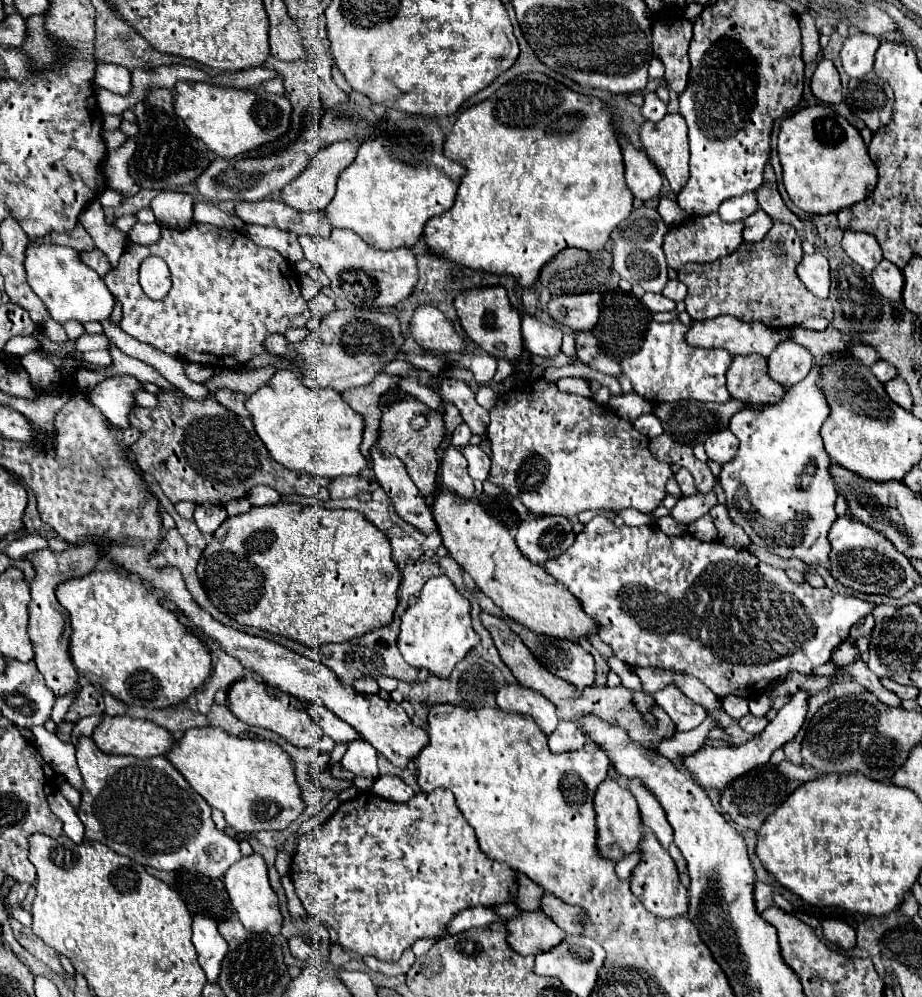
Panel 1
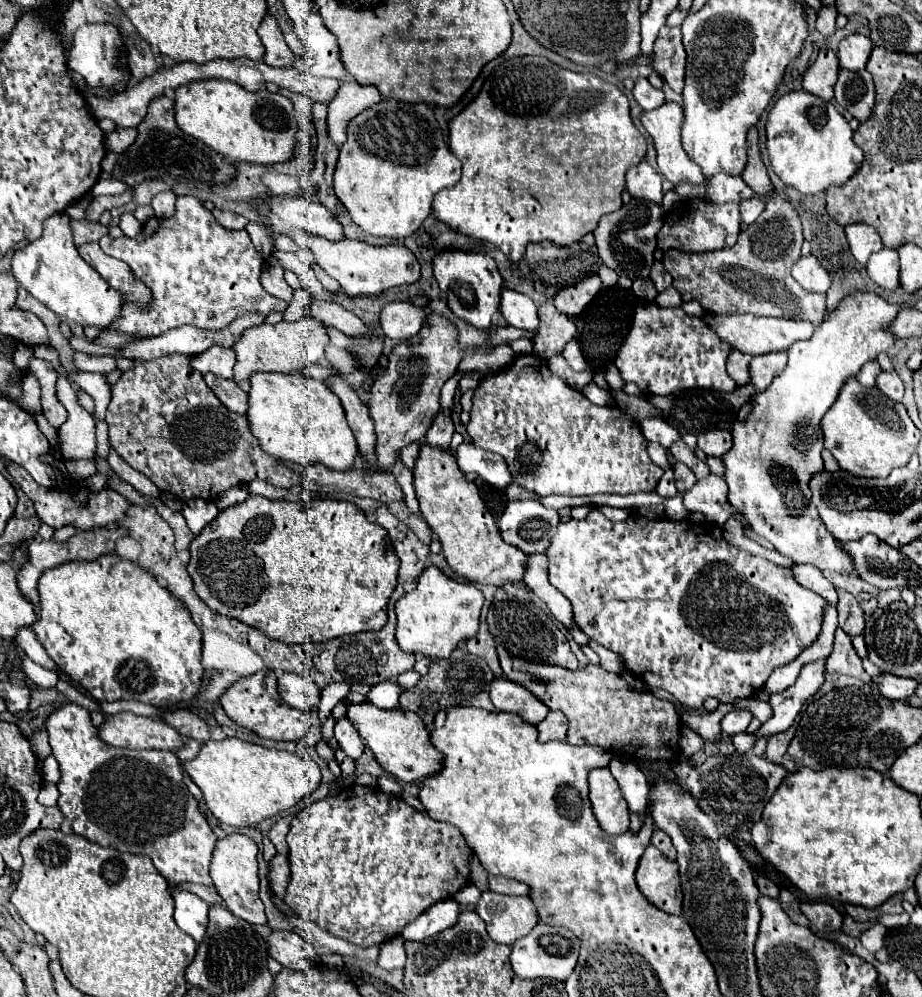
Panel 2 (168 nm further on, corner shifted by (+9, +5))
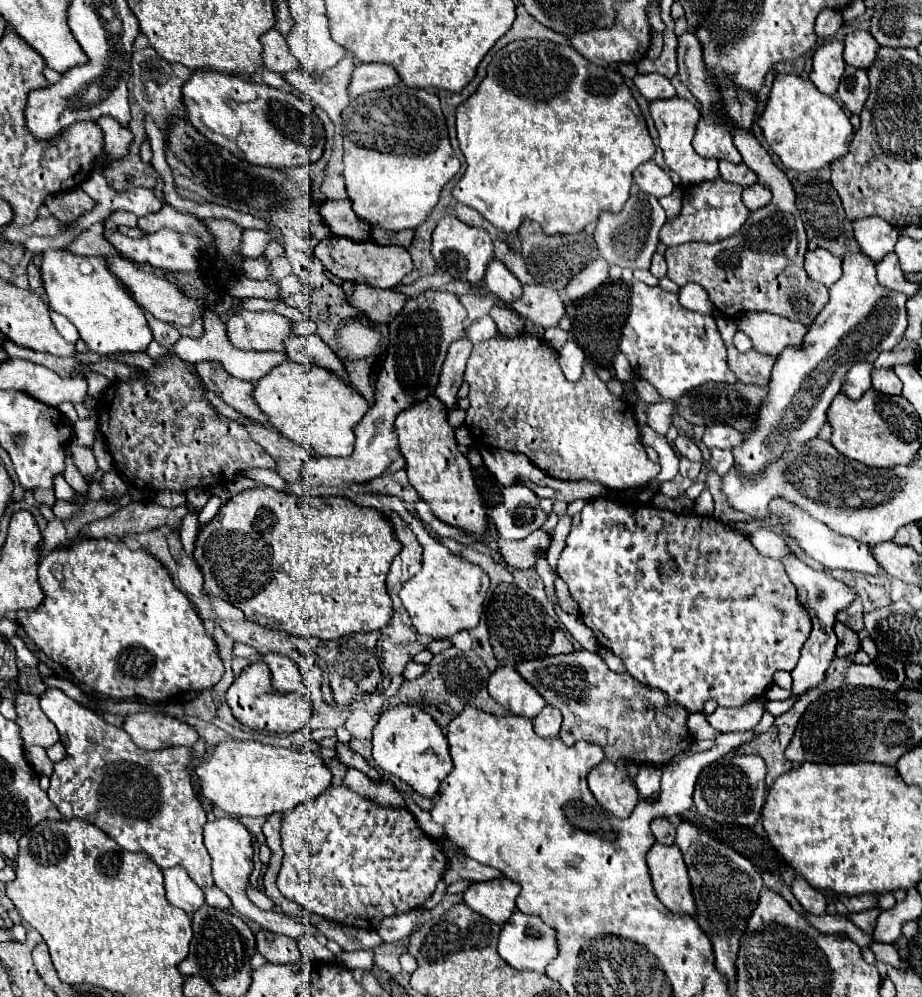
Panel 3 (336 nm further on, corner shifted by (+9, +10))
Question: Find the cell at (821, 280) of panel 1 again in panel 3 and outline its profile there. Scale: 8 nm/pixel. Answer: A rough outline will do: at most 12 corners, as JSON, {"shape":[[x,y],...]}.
{"shape":[[828,250],[806,254],[806,272],[830,288],[842,274],[842,260]]}

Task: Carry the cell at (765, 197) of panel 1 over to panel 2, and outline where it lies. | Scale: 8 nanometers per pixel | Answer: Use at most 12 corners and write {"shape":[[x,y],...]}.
{"shape":[[748,131],[748,165],[742,179],[760,199],[774,193],[760,159],[758,131]]}

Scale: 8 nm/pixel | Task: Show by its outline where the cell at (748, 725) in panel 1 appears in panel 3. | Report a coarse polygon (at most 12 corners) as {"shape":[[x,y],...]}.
{"shape":[[764,698],[740,708],[716,708],[706,716],[718,732],[752,730]]}

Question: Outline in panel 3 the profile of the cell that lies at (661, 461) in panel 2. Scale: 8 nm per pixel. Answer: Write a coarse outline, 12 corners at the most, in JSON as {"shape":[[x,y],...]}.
{"shape":[[672,400],[646,404],[648,426],[666,434],[678,406]]}

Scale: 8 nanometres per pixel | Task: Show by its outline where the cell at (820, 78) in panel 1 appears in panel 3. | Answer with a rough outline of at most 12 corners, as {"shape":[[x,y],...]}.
{"shape":[[842,42],[816,50],[810,80],[834,96],[846,68]]}

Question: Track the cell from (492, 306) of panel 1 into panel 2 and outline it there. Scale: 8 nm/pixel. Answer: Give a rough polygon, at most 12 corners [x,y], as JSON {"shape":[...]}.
{"shape":[[442,251],[434,277],[450,311],[488,331],[502,277],[484,253]]}

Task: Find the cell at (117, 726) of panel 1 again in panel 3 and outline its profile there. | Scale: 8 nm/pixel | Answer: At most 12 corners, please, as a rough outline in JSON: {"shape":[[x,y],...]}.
{"shape":[[162,712],[128,714],[144,750],[192,746],[196,730]]}

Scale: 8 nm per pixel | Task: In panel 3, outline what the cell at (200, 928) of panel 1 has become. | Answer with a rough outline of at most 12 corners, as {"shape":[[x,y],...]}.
{"shape":[[180,866],[164,870],[168,902],[192,916],[204,904]]}

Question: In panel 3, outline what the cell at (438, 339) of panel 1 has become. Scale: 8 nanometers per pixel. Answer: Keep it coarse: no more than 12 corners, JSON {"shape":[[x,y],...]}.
{"shape":[[348,284],[348,302],[372,322],[390,322],[406,302],[396,288]]}

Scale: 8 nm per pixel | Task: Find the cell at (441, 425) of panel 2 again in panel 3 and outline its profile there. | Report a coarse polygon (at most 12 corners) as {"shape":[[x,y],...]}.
{"shape":[[472,342],[450,344],[434,396],[450,410],[462,384]]}

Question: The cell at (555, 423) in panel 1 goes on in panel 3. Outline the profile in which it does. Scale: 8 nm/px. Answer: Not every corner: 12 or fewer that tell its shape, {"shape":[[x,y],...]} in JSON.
{"shape":[[534,334],[474,344],[476,444],[562,480],[652,482],[633,406]]}

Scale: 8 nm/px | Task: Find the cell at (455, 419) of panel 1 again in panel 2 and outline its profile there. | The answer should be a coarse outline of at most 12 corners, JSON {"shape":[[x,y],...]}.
{"shape":[[421,442],[402,448],[399,457],[411,470],[419,455]]}

